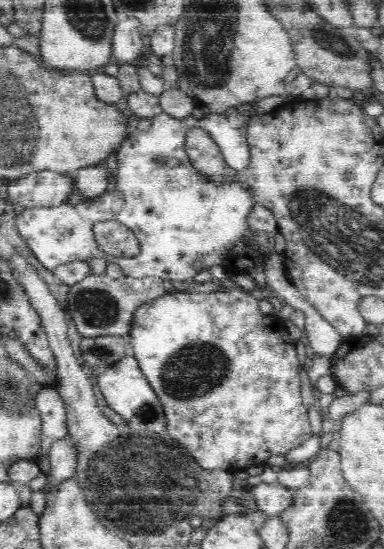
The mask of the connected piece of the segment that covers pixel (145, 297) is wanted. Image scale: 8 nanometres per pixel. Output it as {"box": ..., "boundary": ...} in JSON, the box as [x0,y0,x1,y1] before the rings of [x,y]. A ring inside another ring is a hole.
{"box":[66,274,167,338],"boundary":[[[91,274],[67,289],[66,314],[74,320],[77,330],[83,337],[123,336],[127,338],[138,306],[159,298],[166,292],[167,287],[163,286],[163,279],[157,277],[141,279],[124,275],[118,279],[112,279],[105,274]]]}

